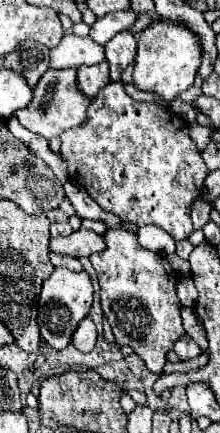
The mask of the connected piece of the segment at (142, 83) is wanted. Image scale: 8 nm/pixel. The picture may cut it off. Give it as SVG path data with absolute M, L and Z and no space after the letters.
M157 20L139 34L133 84L139 90L153 92L161 100L171 102L193 84L199 64L201 64L201 46L197 36L179 24Z

